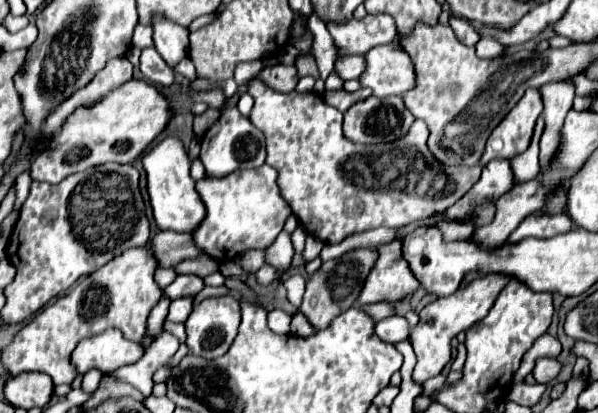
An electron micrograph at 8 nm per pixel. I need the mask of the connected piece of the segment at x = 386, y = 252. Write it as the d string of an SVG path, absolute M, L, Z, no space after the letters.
M399 240L377 246L379 258L363 284L363 290L357 300L359 306L377 302L395 304L399 300L409 298L419 288L413 274L409 274L409 266L405 266L399 248Z

